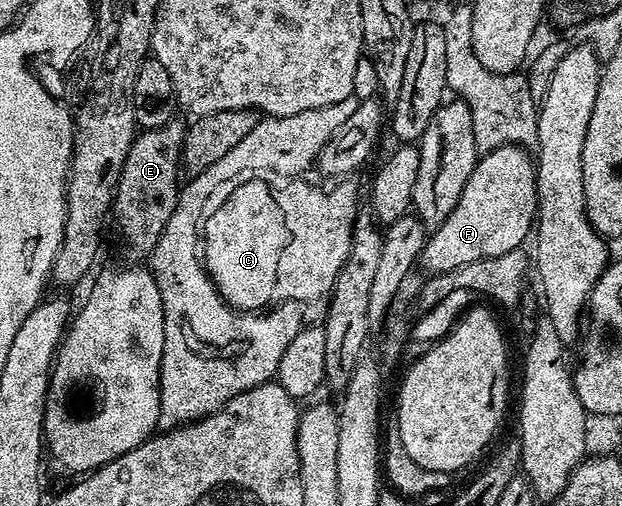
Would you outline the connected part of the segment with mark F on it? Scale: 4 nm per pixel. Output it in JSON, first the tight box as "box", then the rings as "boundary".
{"box":[420,146,537,275],"boundary":[[[506,146],[482,154],[455,209],[426,238],[420,266],[442,275],[480,259],[503,257],[503,253],[518,250],[528,235],[530,238],[537,218],[537,169],[530,152],[522,146]]]}

